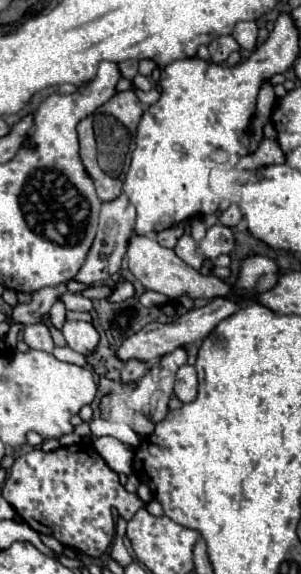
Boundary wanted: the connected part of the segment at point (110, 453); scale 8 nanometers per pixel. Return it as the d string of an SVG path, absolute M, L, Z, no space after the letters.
M95 437L93 447L97 453L105 459L105 463L115 471L115 473L125 473L131 475L131 459L133 451L117 441L115 437Z

